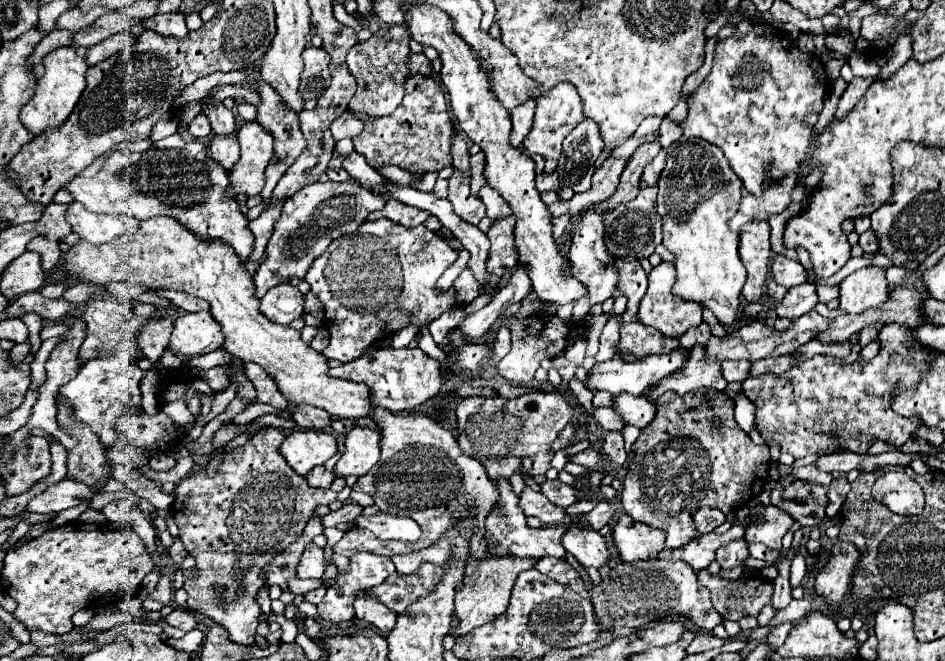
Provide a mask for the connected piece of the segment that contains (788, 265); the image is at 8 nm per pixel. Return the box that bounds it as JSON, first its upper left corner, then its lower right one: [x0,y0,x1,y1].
[771,255,807,287]

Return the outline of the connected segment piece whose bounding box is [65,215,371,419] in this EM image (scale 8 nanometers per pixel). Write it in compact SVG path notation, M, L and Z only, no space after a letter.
M159 215L159 217L151 217L147 221L141 221L137 233L121 235L119 239L115 239L111 243L93 245L93 243L87 243L81 239L77 245L73 245L67 251L65 267L71 273L71 277L91 281L95 285L131 281L131 283L147 285L151 289L175 289L175 291L205 299L211 305L211 315L223 327L223 335L225 335L223 347L231 355L239 357L243 363L249 363L249 361L259 363L275 379L279 391L287 397L289 403L307 403L313 407L321 407L321 409L329 411L333 417L341 417L341 419L367 417L369 407L371 407L371 403L367 399L369 389L365 389L365 385L361 385L361 383L353 383L353 381L345 381L345 379L337 379L337 377L327 375L329 365L327 365L325 355L313 351L307 343L303 343L299 337L299 331L271 323L259 311L259 299L253 295L255 293L253 275L245 269L245 263L233 251L235 249L231 249L231 245L227 245L225 241L219 241L219 239L217 241L201 241L201 237L197 237L193 231L189 233L189 229L183 223L175 221L173 217Z

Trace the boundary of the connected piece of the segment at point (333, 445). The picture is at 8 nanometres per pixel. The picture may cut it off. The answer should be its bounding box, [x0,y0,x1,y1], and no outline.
[279,431,337,475]

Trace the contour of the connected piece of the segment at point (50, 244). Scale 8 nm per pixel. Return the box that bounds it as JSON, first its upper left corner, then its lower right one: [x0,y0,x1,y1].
[27,235,61,271]

